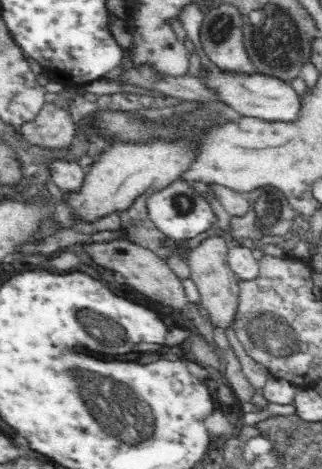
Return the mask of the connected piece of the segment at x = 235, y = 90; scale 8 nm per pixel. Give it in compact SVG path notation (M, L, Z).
M216 65L201 66L197 78L208 89L214 89L219 101L226 103L244 117L257 117L261 120L292 123L299 117L301 96L287 81L260 73L230 72Z

